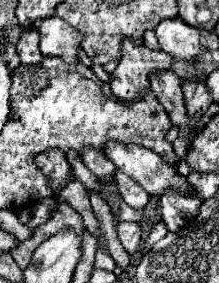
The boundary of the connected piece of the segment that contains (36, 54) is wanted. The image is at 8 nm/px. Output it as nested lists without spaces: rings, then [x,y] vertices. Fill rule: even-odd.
[[[23,29],[21,37],[17,41],[17,53],[21,63],[33,65],[41,61],[41,51],[39,51],[39,31],[33,29]]]

